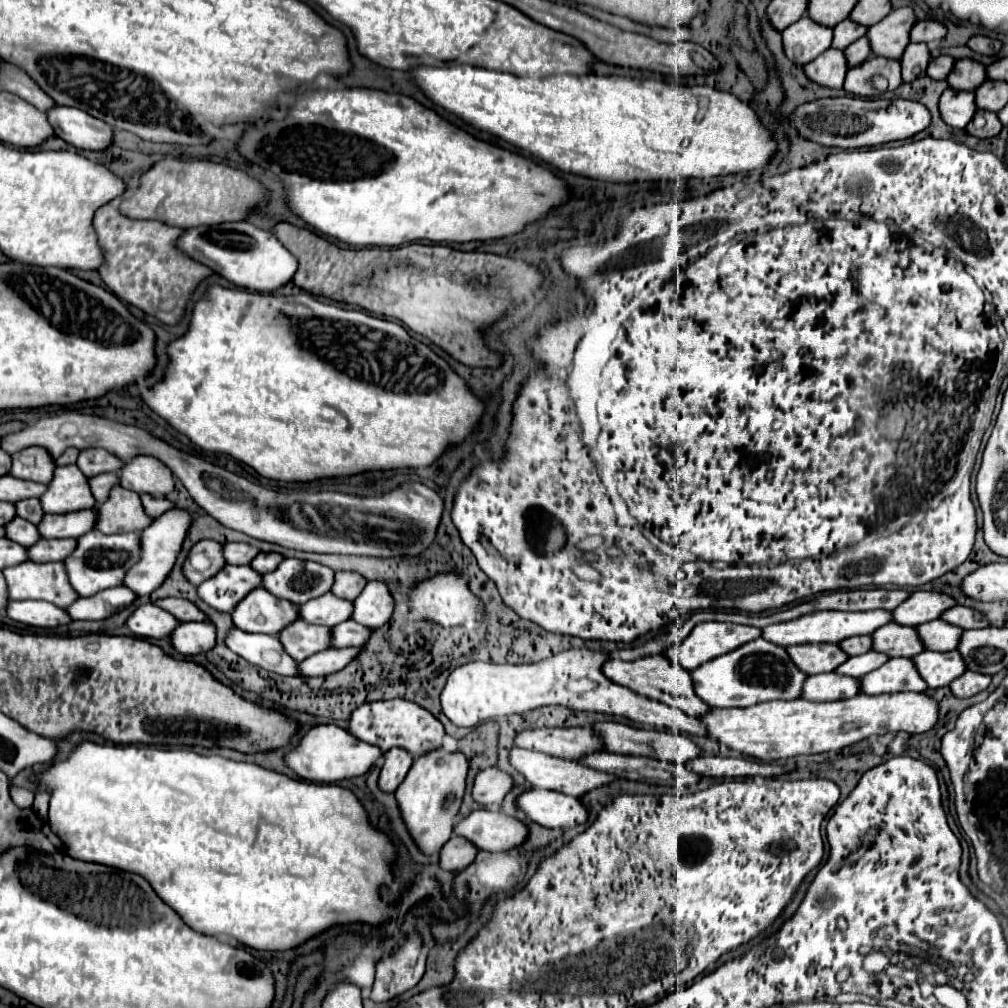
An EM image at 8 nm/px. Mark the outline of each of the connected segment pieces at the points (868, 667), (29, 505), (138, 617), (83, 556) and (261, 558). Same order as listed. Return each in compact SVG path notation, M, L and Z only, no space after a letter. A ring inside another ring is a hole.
M865 652L865 654L859 654L855 658L849 658L845 664L841 664L837 668L839 674L847 674L847 676L855 676L855 678L861 678L865 674L869 674L871 670L877 670L879 666L883 666L885 662L889 660L887 654L881 654L881 652Z
M31 498L31 500L21 500L19 504L15 504L17 508L17 516L33 522L33 524L39 524L41 518L43 518L43 508L41 508L41 500L37 498Z
M145 604L133 612L133 616L127 620L127 626L135 636L159 640L169 638L171 632L179 626L179 620L157 604Z
M91 530L85 536L81 536L77 542L79 542L79 546L75 548L75 552L71 556L67 556L67 560L63 560L63 562L67 564L67 574L69 574L73 588L81 596L93 596L105 588L121 586L127 570L133 564L137 564L141 558L141 536L139 536L139 532L107 536L99 530Z
M261 552L261 554L251 562L251 566L253 566L255 570L259 570L261 574L267 574L267 572L273 572L281 562L283 562L283 556L281 556L281 554L275 554L275 552L265 554L265 552Z

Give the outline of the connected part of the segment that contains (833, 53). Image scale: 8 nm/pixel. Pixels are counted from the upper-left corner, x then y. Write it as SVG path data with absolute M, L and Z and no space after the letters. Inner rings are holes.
M829 48L805 66L807 76L827 88L841 88L847 74L847 58L843 50Z

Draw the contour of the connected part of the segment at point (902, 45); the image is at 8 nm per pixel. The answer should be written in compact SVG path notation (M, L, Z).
M903 6L893 10L881 22L873 24L867 32L873 54L887 56L887 58L901 58L909 44L909 32L915 26L915 22L917 18L913 8Z

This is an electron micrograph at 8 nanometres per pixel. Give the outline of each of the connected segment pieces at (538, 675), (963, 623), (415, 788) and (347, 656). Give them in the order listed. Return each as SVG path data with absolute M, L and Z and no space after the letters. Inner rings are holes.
M587 650L563 652L563 674L561 654L533 662L533 664L491 664L491 662L469 662L451 672L441 694L443 714L457 726L477 726L485 720L493 720L505 714L521 714L549 704L561 704L581 712L601 712L629 718L637 724L649 724L657 728L685 730L685 714L663 702L643 698L633 690L607 680L603 674L591 674L587 666Z
M955 606L951 610L947 610L941 620L949 622L949 624L955 624L963 630L969 630L969 628L989 628L991 622L985 618L983 620L983 614L973 610L973 608L967 608L967 606Z
M437 748L427 752L425 756L419 756L407 772L405 780L399 784L395 796L403 820L423 854L439 852L443 844L453 836L455 816L459 814L465 794L467 770L467 758L461 752L445 752L443 748Z
M331 648L329 652L319 652L299 662L299 672L303 676L327 676L343 670L363 648Z

